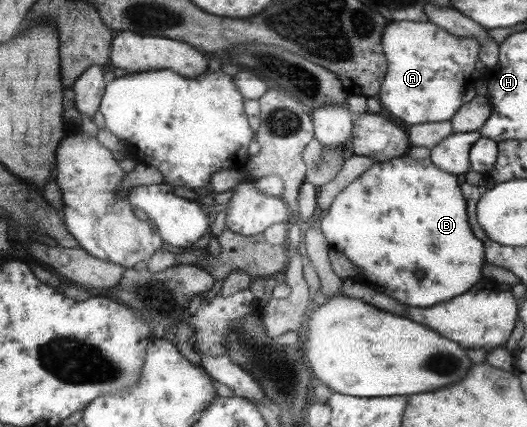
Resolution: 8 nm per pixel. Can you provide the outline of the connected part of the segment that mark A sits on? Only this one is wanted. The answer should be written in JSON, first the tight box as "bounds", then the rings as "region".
{"bounds":[374,21,479,126],"region":[[[392,21],[387,26],[382,39],[383,49],[386,50],[389,69],[382,82],[382,89],[374,102],[383,104],[393,116],[400,118],[408,126],[450,121],[463,105],[475,98],[475,64],[479,60],[479,40],[449,34],[442,27],[435,26],[431,21]]]}

